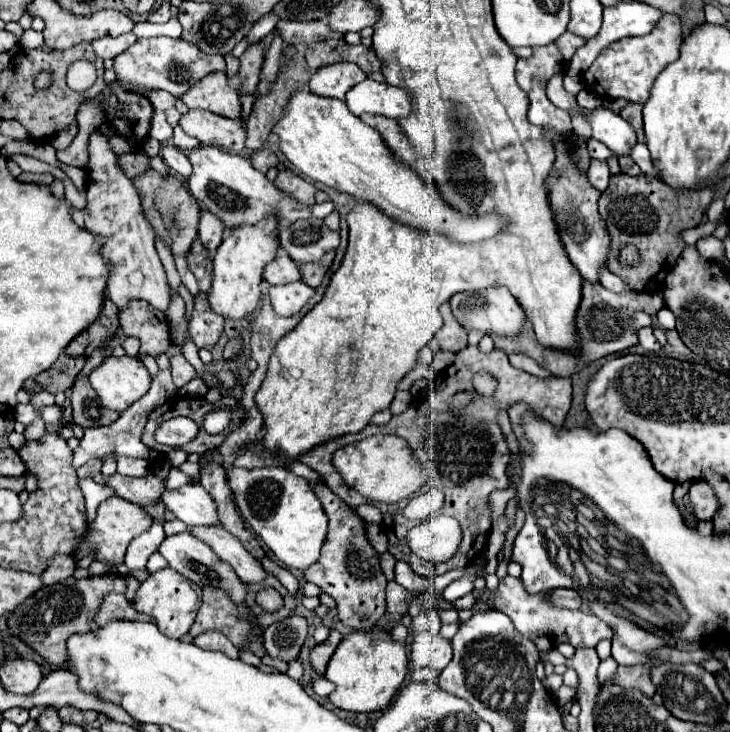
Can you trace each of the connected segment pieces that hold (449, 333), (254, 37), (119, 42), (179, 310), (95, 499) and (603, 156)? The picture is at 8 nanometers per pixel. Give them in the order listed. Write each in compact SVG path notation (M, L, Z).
M443 303L441 315L443 315L443 327L435 333L435 343L441 351L457 353L463 347L467 347L467 331L453 317L453 313L449 309L449 303Z
M273 11L267 13L267 15L263 15L263 19L259 19L257 25L249 31L249 35L247 35L249 37L249 43L255 43L259 39L265 39L275 29L277 23L279 23L279 15L275 15Z
M127 33L127 35L119 35L119 37L103 37L103 39L95 39L93 41L93 47L95 47L95 53L103 59L113 59L117 55L121 55L125 49L129 49L133 43L137 41L135 33Z
M175 293L175 297L171 299L167 313L169 313L169 321L173 323L173 327L177 331L173 337L173 345L183 347L183 343L187 339L187 319L185 319L185 303L179 297L179 293Z
M79 479L79 487L85 495L85 503L87 503L87 517L91 519L91 515L97 511L99 503L111 495L115 495L111 491L111 487L105 487L101 483L95 483L93 479Z
M590 138L588 141L588 152L591 159L607 160L613 155L603 143Z

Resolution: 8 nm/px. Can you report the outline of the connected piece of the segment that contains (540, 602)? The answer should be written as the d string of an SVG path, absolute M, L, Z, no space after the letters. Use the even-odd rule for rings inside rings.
M503 577L497 585L497 589L473 589L471 591L475 601L487 603L497 611L503 611L505 615L511 617L515 628L522 634L533 639L538 649L548 652L558 646L558 644L571 643L573 647L595 647L601 639L611 639L615 635L613 627L595 617L593 613L585 611L571 611L565 607L554 607L549 603L549 591L539 593L527 593L523 587L523 581L517 577Z

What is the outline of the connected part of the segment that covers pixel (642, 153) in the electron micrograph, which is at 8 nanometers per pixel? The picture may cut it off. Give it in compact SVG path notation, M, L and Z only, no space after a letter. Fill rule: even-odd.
M639 143L639 145L635 147L635 151L631 151L631 159L641 167L641 171L643 171L643 173L659 177L659 171L655 171L653 161L651 161L651 155L649 155L649 149L647 149L647 145L645 145L645 143Z

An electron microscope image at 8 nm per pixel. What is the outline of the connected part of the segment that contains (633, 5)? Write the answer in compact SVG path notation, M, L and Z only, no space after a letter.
M621 1L617 7L607 7L603 11L603 25L599 29L599 33L595 37L591 37L585 47L581 47L575 55L573 55L573 63L569 61L569 69L567 69L567 75L583 75L587 71L587 67L597 59L597 55L609 47L611 43L623 39L623 37L637 37L637 35L647 35L655 23L661 19L661 11L647 5L647 3L639 3L639 1Z

